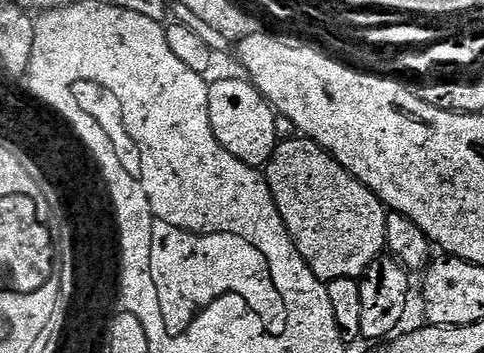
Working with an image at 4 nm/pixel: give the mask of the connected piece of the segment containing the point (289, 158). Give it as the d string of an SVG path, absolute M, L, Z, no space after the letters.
M304 137L280 140L263 174L269 182L275 209L279 209L279 217L283 217L283 225L287 225L287 233L295 249L299 249L303 261L307 261L311 273L315 273L317 279L326 284L339 277L360 280L371 261L382 258L386 250L387 233L385 204L379 196L371 193L371 189L364 187L347 168L339 165L339 161L327 154L320 145Z

